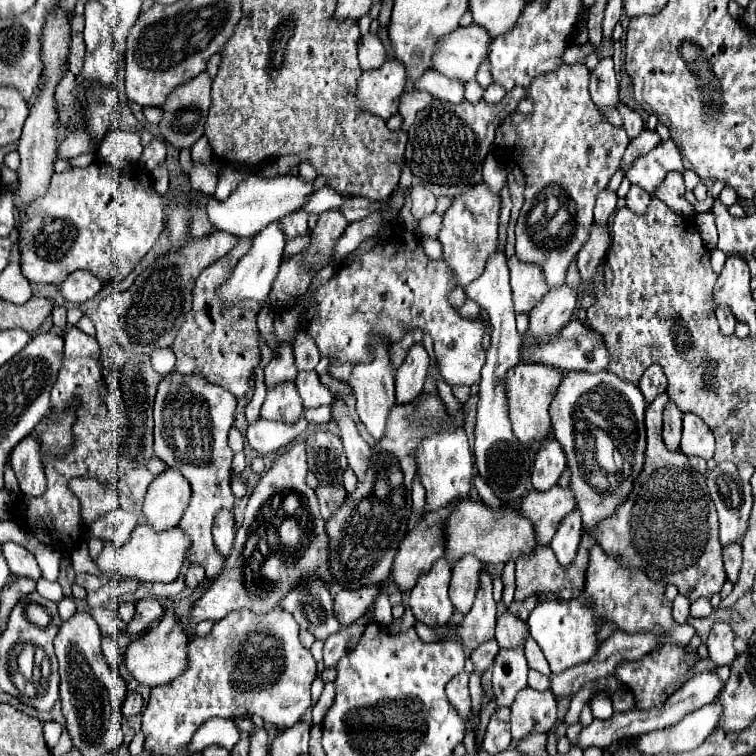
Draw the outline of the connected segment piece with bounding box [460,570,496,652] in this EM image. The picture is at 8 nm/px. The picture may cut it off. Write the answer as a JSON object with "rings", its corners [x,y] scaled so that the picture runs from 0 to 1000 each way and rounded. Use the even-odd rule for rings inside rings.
{"rings":[[[638,754],[635,775],[627,791],[624,807],[608,825],[608,847],[619,862],[653,841],[656,828],[656,796],[651,791],[651,762]]]}

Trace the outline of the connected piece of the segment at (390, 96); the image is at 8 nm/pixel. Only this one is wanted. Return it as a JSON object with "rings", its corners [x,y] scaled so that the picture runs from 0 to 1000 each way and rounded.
{"rings":[[[511,79],[503,90],[479,95],[471,114],[471,135],[481,148],[513,159],[526,148],[526,132],[534,116],[534,87],[526,79]]]}

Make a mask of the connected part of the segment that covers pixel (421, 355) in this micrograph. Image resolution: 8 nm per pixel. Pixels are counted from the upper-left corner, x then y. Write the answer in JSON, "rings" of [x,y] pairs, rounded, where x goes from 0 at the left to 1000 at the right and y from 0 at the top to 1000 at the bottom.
{"rings":[[[548,455],[524,489],[524,534],[540,534],[558,519],[563,489],[569,484],[569,471],[558,455]]]}

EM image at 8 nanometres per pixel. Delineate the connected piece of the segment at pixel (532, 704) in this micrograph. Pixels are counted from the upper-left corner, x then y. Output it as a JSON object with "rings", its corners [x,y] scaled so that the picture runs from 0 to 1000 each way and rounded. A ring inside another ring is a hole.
{"rings":[[[704,910],[688,913],[677,931],[677,976],[680,976],[680,981],[690,979],[696,971],[704,971],[704,968],[725,968],[738,952],[735,942],[738,942],[735,921],[728,913],[720,913],[720,915],[712,915]]]}

